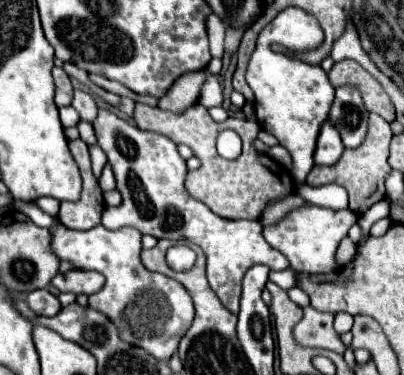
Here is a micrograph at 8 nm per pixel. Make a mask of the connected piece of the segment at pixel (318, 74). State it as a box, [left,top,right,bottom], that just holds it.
[246,45,334,183]

